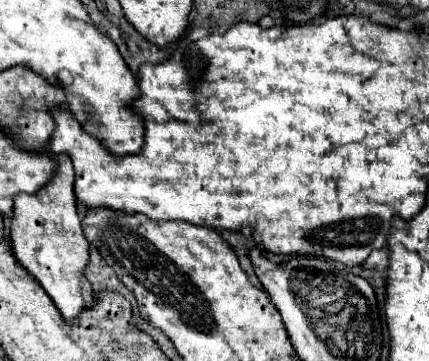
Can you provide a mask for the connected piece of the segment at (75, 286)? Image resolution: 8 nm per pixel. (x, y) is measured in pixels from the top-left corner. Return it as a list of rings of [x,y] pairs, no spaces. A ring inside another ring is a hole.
[[[58,156],[58,172],[56,176],[36,194],[20,194],[14,198],[14,214],[12,214],[12,252],[18,260],[18,264],[32,274],[32,278],[38,280],[38,284],[46,290],[46,294],[52,298],[54,306],[60,310],[62,318],[74,320],[76,316],[86,310],[86,302],[82,298],[82,272],[88,266],[88,240],[82,234],[80,218],[78,218],[78,204],[74,196],[74,168],[68,156]]]

